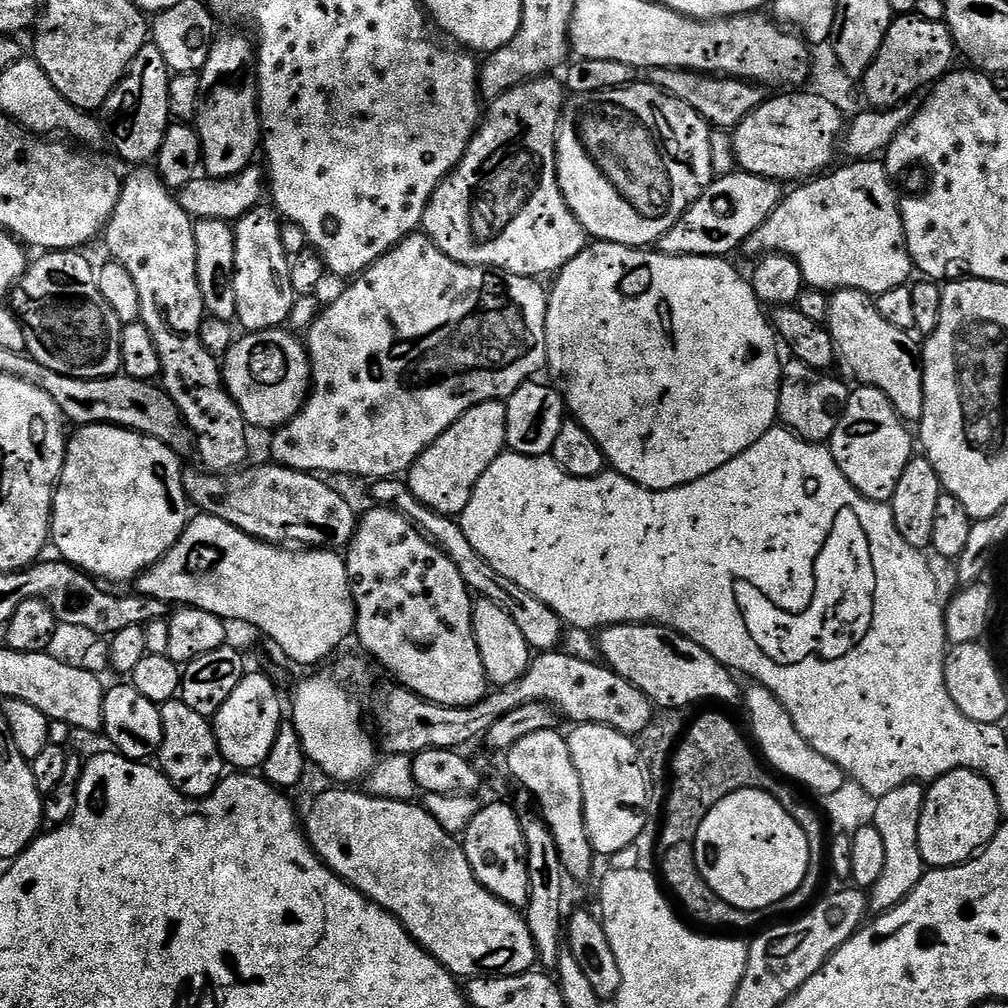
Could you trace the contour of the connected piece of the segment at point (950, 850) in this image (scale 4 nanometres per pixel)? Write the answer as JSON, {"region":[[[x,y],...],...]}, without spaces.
{"region":[[[956,768],[927,785],[918,822],[918,850],[925,865],[951,868],[972,859],[994,838],[1002,823],[998,798],[984,776]]]}

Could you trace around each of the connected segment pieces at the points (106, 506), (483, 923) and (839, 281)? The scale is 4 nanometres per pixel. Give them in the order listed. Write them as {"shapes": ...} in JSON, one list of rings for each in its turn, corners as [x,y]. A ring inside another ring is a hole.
{"shapes":[[[[86,424],[79,429],[80,432],[68,441],[68,453],[64,455],[64,469],[60,471],[60,479],[56,495],[52,498],[52,530],[50,533],[51,543],[61,557],[67,563],[79,568],[81,572],[88,573],[93,578],[104,580],[128,580],[135,581],[140,573],[145,572],[152,564],[157,564],[178,542],[180,535],[189,522],[190,501],[186,491],[186,479],[184,472],[180,469],[180,460],[177,449],[168,448],[162,442],[158,442],[149,436],[143,436],[141,432],[131,432],[128,428],[118,428],[115,424]]],[[[332,786],[329,792],[324,792],[321,796],[314,797],[312,805],[308,808],[308,813],[303,813],[302,816],[302,827],[309,844],[311,844],[317,856],[324,861],[324,865],[335,876],[342,877],[351,888],[356,888],[366,899],[395,916],[403,928],[416,939],[416,943],[421,944],[443,968],[448,969],[457,978],[509,976],[510,974],[522,974],[523,972],[533,971],[534,965],[537,963],[536,947],[530,938],[530,930],[526,926],[523,915],[513,908],[512,905],[502,902],[493,892],[488,892],[481,886],[474,874],[474,870],[470,866],[470,862],[466,858],[463,843],[453,833],[442,830],[442,826],[438,826],[438,822],[428,813],[428,809],[419,803],[406,800],[387,800],[384,797],[369,795],[364,790],[361,790],[361,792],[347,792],[344,788],[347,787]]],[[[876,158],[848,162],[845,168],[831,172],[793,187],[796,189],[781,199],[770,218],[766,218],[766,222],[762,222],[762,226],[758,226],[758,230],[754,230],[754,234],[744,241],[743,251],[748,251],[752,258],[774,252],[794,258],[804,272],[804,282],[809,288],[849,288],[875,298],[886,294],[886,290],[905,287],[908,279],[914,276],[914,265],[908,253],[904,223],[900,217],[900,200],[892,185],[895,184],[893,177]]]]}

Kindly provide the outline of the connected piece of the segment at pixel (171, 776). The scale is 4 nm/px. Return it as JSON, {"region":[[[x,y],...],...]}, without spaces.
{"region":[[[179,698],[161,704],[160,717],[162,718],[162,746],[158,753],[160,771],[183,796],[189,796],[192,800],[203,800],[219,786],[226,772],[226,765],[216,741],[213,721],[207,716],[198,714],[198,710],[190,710],[190,706],[186,706]]]}

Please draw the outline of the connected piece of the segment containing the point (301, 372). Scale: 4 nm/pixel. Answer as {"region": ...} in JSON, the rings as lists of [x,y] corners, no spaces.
{"region":[[[283,327],[271,328],[265,332],[249,332],[241,335],[222,357],[222,383],[234,402],[242,410],[244,423],[256,428],[275,430],[284,427],[304,407],[310,391],[312,365],[308,362],[308,349],[305,341],[290,333]]]}

